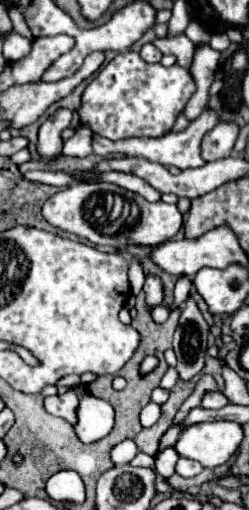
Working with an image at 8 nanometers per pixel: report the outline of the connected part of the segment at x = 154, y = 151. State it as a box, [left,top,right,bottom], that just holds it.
[94,110,218,170]

